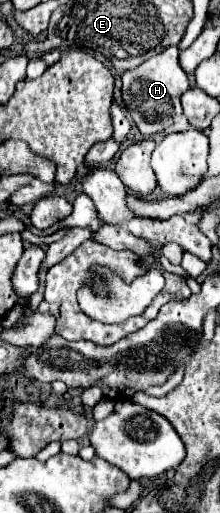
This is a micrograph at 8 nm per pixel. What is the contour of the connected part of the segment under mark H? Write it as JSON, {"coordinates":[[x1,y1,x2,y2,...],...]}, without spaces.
{"coordinates":[[168,47,162,53,150,57,136,69,122,73,122,97,124,105,130,111,134,125,146,137,164,133,172,127,174,115,182,113,180,95,190,87,186,73,178,63,178,47]]}

